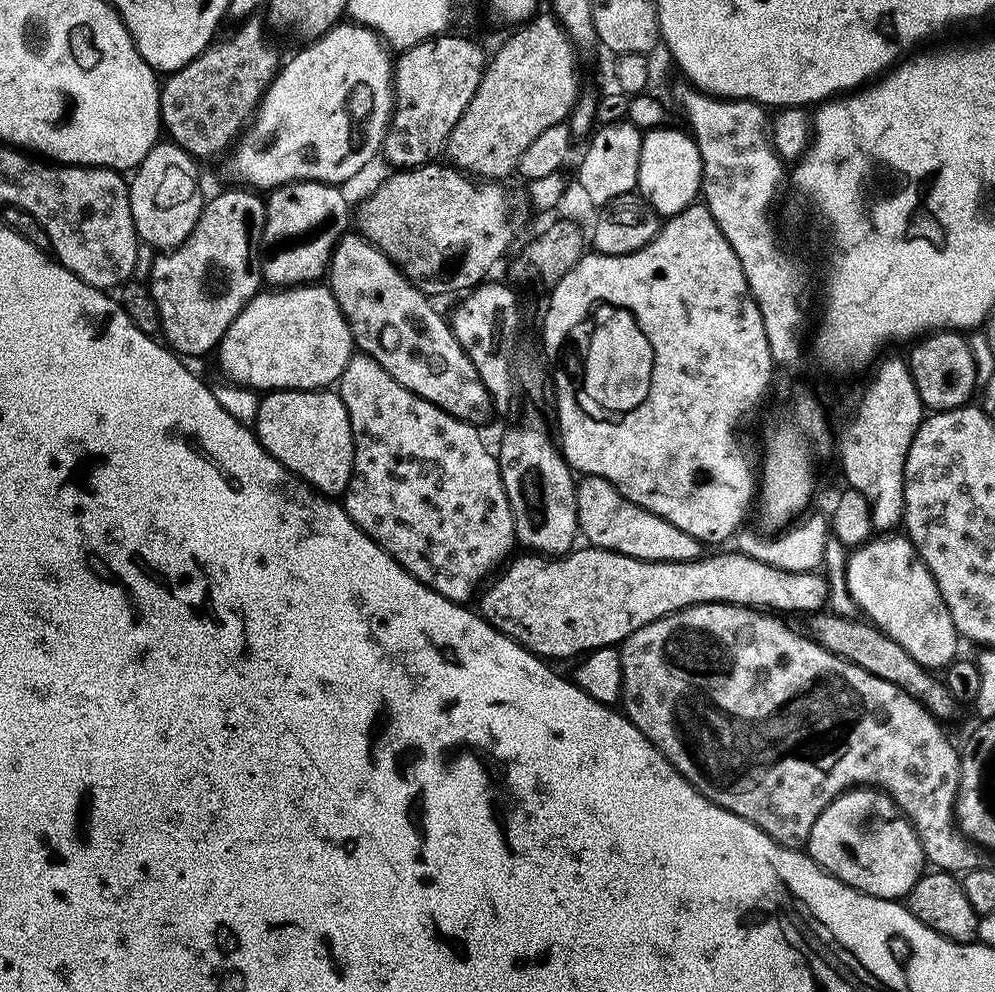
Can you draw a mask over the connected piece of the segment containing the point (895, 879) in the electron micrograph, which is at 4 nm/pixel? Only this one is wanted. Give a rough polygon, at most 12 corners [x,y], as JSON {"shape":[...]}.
{"shape":[[849,788],[806,852],[846,886],[907,897],[924,848],[888,793]]}

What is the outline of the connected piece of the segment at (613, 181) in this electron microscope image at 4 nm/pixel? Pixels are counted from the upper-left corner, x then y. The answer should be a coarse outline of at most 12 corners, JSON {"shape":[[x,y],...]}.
{"shape":[[627,119],[597,127],[578,181],[604,206],[636,188],[643,141]]}

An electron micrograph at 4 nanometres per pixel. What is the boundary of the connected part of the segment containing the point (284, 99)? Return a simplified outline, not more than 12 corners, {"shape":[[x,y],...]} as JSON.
{"shape":[[341,22],[276,73],[237,185],[344,186],[381,155],[394,60]]}

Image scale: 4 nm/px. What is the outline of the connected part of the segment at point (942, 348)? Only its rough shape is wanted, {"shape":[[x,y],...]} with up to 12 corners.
{"shape":[[960,330],[929,332],[906,356],[925,409],[965,407],[975,356]]}

